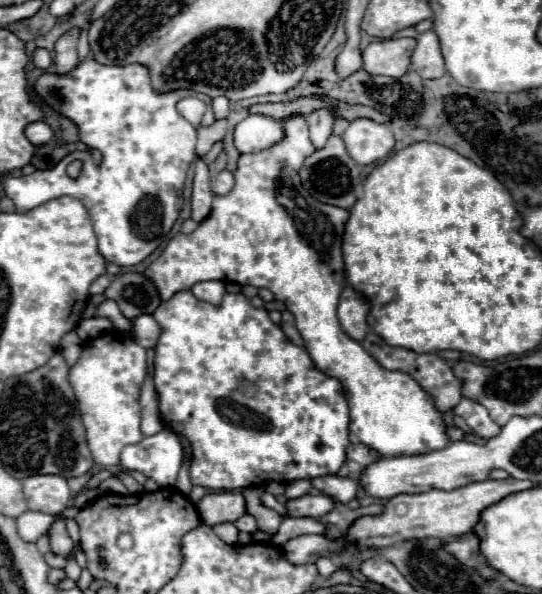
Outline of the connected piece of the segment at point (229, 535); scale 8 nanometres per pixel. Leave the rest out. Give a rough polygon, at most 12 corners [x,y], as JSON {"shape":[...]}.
{"shape":[[217,524],[213,532],[227,544],[237,542],[239,530],[233,524]]}

